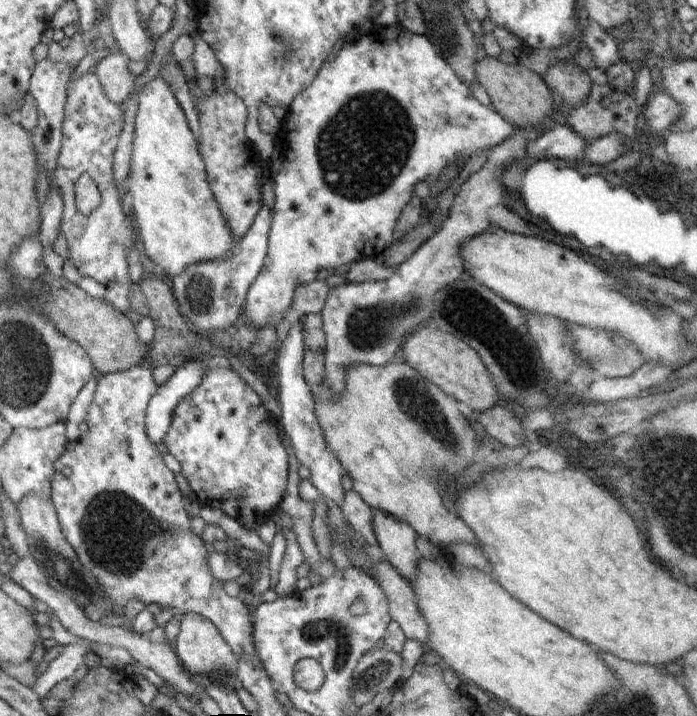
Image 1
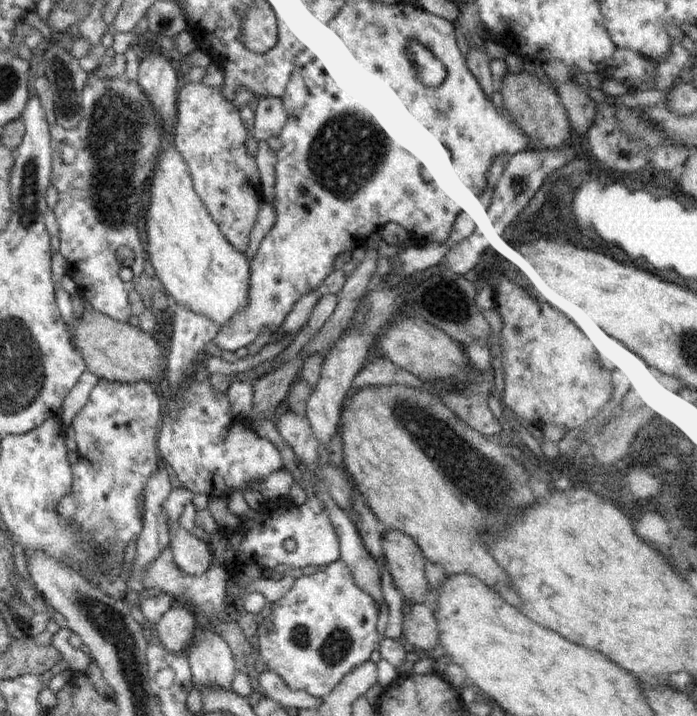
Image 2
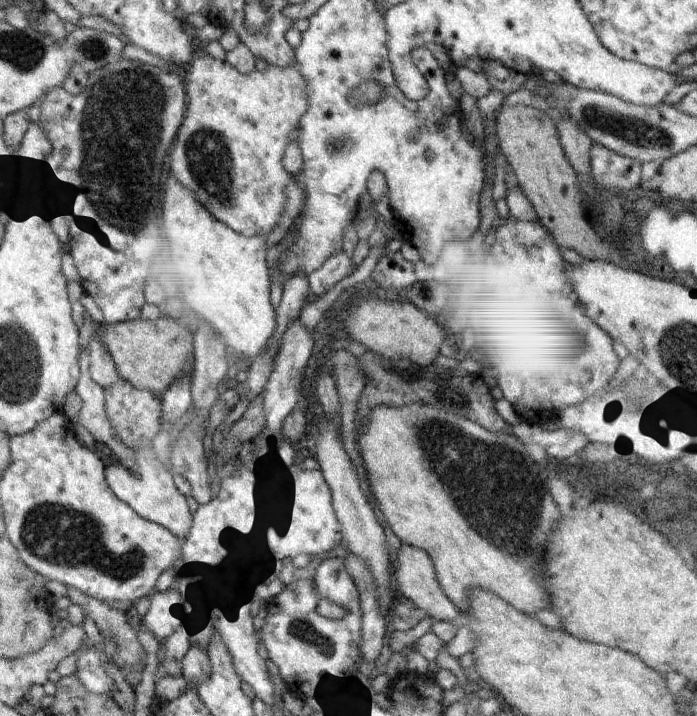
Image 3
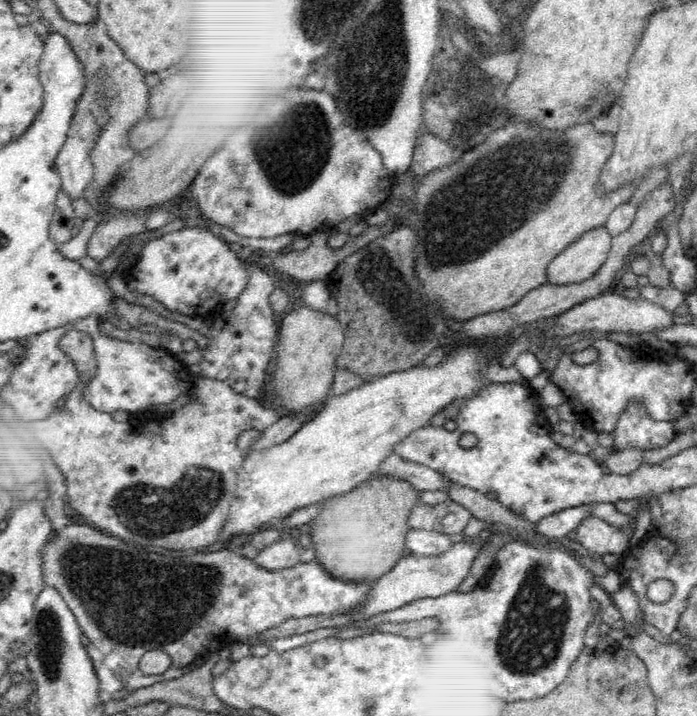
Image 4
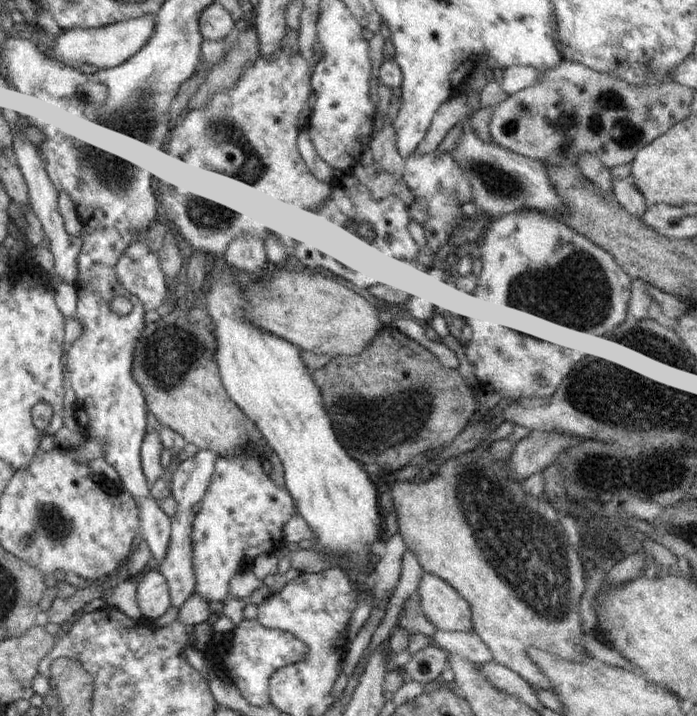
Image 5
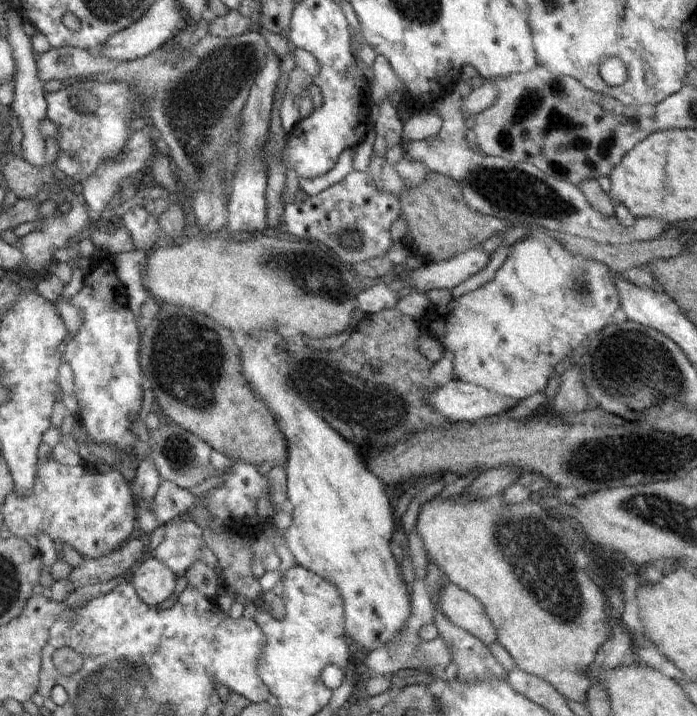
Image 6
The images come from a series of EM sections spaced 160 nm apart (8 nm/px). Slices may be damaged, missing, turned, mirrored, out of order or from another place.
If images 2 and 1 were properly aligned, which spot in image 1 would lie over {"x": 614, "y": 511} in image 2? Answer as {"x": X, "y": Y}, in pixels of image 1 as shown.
{"x": 622, "y": 502}

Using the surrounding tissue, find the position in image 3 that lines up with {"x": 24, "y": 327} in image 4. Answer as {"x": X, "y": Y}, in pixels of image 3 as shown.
{"x": 395, "y": 35}

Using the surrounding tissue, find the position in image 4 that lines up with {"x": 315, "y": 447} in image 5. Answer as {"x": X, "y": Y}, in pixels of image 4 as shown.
{"x": 430, "y": 384}

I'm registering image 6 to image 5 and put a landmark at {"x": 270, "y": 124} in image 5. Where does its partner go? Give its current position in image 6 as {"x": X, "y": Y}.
{"x": 265, "y": 136}

